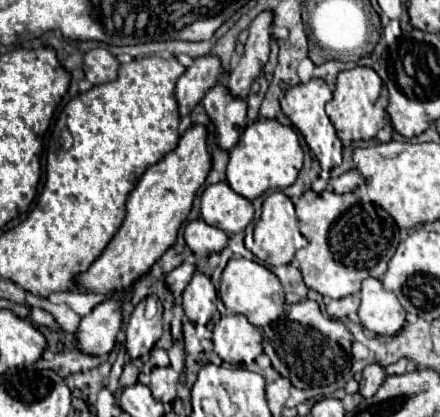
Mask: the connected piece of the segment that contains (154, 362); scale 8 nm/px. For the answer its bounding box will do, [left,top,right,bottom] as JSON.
[143,349,169,372]

